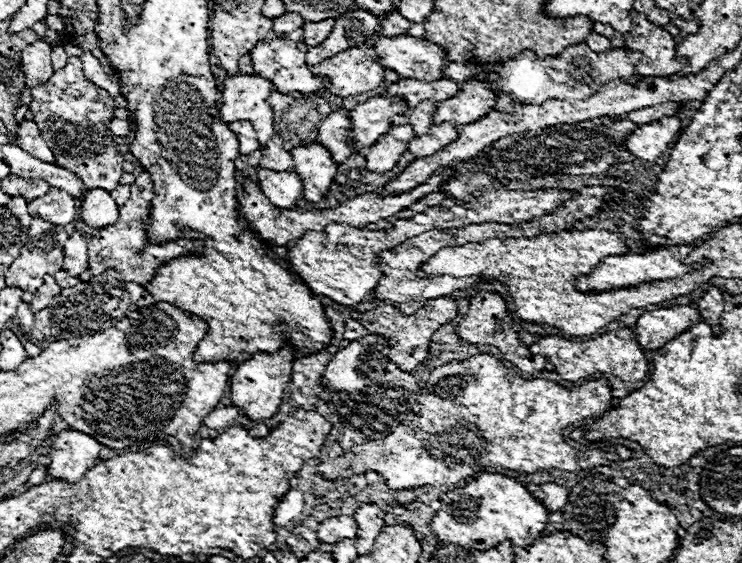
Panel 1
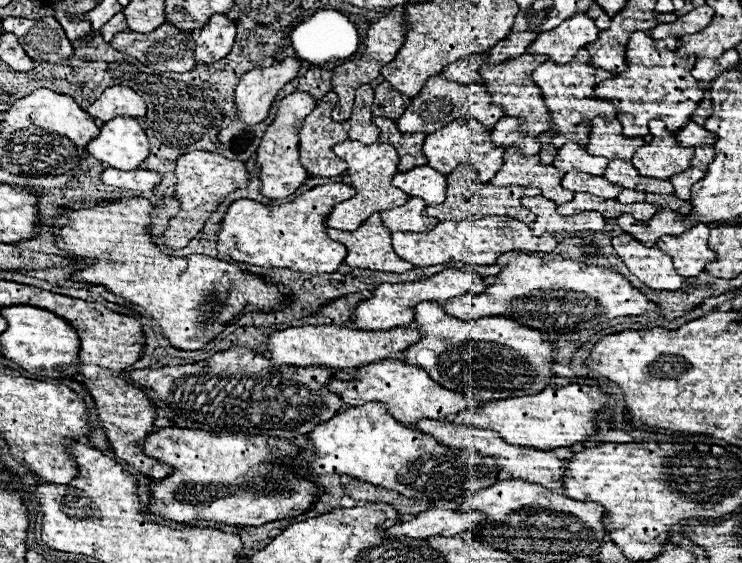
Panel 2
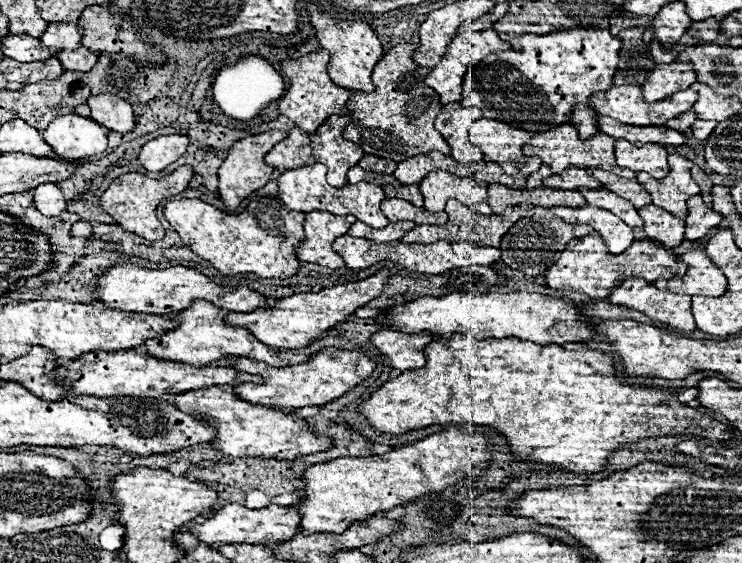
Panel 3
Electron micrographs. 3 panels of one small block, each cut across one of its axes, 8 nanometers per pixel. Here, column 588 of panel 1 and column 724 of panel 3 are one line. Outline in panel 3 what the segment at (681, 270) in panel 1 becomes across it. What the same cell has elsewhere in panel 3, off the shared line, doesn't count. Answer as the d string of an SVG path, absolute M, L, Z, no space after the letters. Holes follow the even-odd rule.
M694 250L694 252L686 252L680 256L682 262L686 262L690 268L682 278L674 278L674 280L662 280L662 282L654 282L656 288L660 290L672 290L672 292L684 292L690 296L720 296L722 292L726 292L726 276L720 268L716 268L716 264L712 262L712 258L704 252L704 250Z

